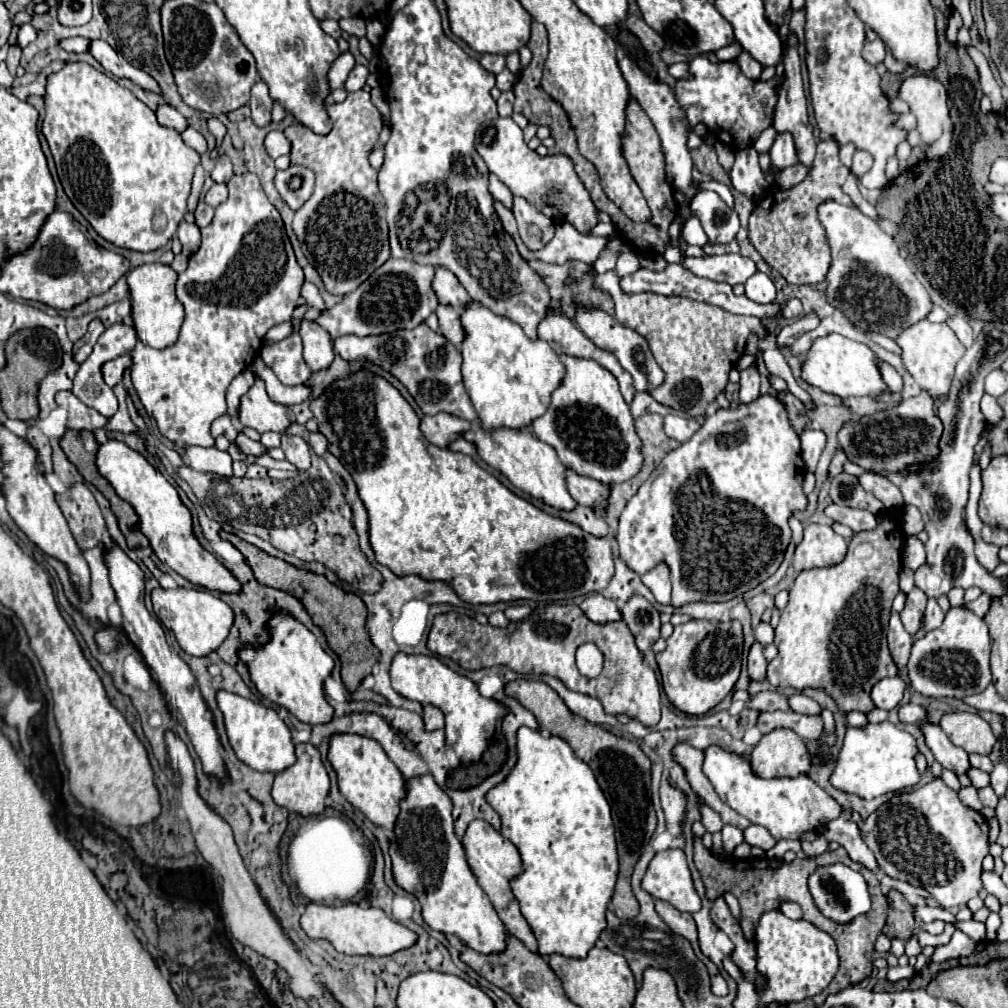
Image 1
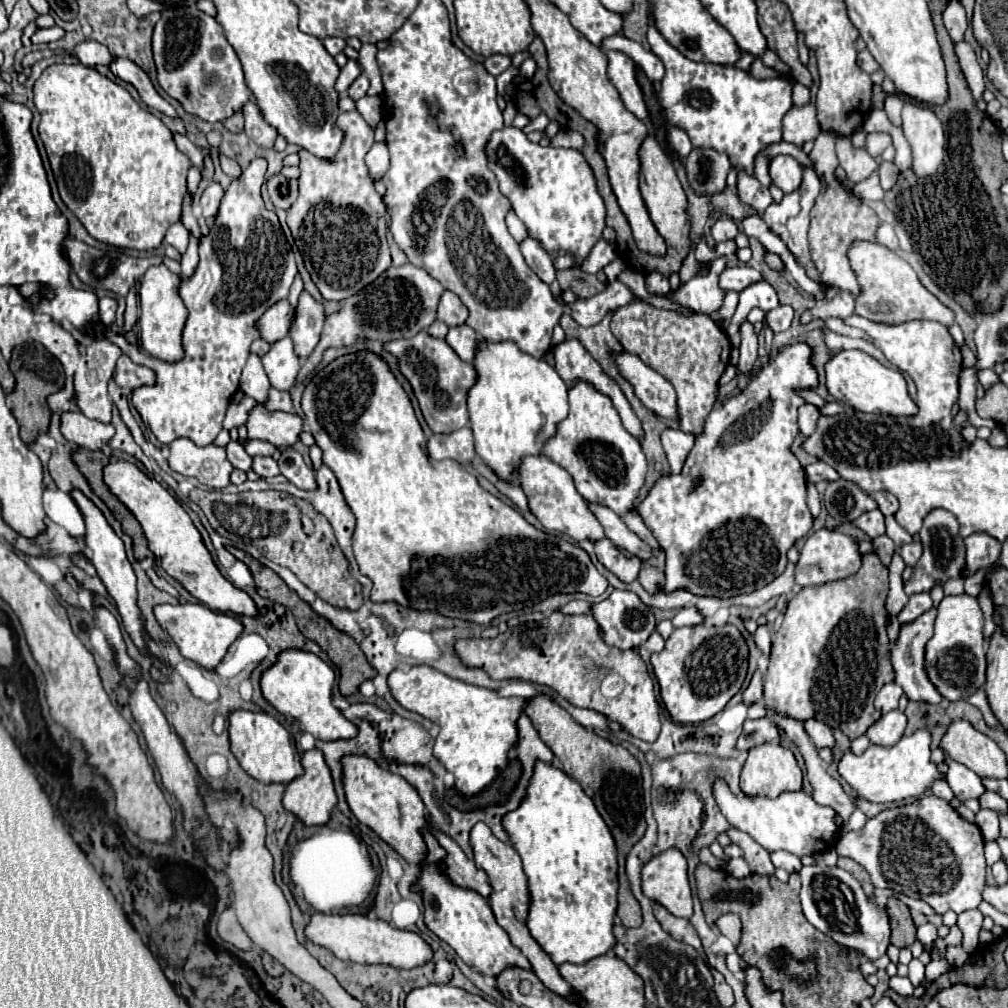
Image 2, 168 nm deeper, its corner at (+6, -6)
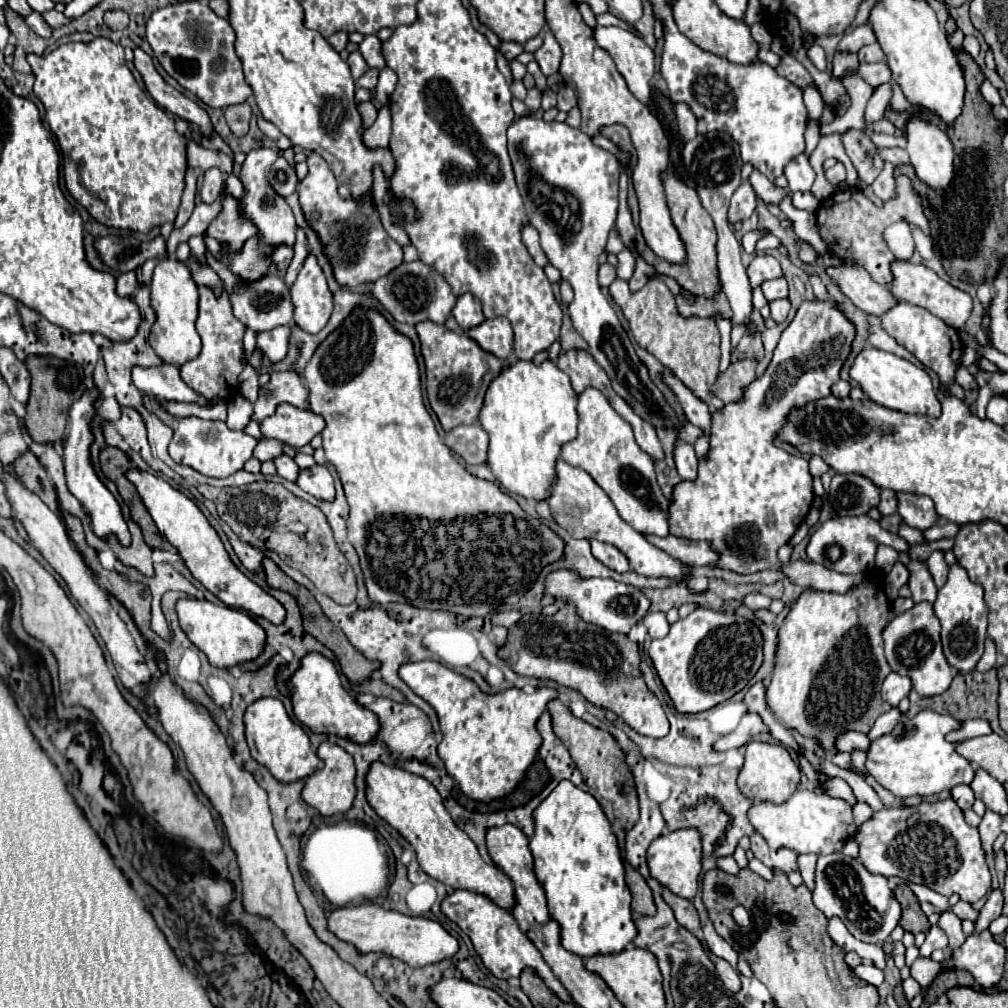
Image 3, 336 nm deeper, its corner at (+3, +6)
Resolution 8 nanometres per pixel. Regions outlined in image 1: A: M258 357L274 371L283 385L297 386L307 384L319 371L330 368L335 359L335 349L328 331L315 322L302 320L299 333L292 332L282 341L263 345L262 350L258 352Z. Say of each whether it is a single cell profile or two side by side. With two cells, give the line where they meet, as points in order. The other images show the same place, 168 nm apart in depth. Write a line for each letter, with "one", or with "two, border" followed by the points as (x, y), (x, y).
A: two, border (299, 333), (302, 341), (304, 361), (314, 374)

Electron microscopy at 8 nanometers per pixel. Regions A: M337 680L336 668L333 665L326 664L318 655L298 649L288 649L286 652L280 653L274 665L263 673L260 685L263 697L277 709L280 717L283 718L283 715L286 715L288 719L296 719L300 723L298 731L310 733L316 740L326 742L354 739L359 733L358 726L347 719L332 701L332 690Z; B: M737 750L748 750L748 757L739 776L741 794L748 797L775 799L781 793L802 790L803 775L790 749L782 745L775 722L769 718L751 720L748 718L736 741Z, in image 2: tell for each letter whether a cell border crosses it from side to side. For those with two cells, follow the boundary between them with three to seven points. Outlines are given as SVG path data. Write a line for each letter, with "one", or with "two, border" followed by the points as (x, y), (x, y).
A: one
B: two, border (781, 743), (764, 742), (752, 746), (748, 750)

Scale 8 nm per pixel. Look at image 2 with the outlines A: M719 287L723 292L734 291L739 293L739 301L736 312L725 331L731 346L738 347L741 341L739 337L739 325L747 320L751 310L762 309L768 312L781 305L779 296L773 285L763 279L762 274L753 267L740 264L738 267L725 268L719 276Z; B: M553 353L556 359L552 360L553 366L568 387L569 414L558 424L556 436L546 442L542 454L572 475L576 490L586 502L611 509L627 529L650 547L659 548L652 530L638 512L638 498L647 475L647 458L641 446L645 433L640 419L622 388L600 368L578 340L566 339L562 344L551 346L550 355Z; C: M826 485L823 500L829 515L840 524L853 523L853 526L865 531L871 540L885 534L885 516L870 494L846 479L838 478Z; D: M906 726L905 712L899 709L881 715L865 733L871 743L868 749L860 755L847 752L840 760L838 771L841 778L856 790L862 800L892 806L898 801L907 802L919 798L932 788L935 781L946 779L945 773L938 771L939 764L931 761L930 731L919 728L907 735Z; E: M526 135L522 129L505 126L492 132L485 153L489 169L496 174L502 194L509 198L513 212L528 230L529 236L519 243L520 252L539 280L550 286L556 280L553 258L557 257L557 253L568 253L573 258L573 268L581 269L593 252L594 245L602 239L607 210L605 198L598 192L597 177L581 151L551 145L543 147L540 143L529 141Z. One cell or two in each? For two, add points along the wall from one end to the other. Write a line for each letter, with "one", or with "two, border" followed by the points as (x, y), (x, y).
A: two, border (765, 280), (750, 284), (739, 294)
B: two, border (568, 390), (579, 380), (591, 384), (609, 399), (625, 429), (640, 442)
C: two, border (877, 508), (864, 512), (852, 522)
D: two, border (905, 734), (891, 746), (871, 744)
E: two, border (528, 236), (531, 236), (552, 258)

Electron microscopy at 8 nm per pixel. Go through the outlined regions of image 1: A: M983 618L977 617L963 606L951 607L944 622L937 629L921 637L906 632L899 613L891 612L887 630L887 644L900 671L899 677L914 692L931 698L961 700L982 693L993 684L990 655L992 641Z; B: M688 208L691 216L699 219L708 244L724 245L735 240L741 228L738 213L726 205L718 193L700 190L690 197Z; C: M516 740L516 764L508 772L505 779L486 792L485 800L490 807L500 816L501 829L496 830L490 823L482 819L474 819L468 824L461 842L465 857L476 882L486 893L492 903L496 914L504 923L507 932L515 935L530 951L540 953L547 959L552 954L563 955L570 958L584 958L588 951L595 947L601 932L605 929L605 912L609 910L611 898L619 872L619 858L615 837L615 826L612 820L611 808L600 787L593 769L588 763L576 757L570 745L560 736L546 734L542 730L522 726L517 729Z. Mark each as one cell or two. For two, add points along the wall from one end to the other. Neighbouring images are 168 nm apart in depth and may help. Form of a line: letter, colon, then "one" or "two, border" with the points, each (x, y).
A: two, border (914, 637), (910, 653), (904, 664), (909, 685)
B: one
C: two, border (499, 830), (519, 854), (522, 871), (509, 885), (521, 916), (535, 937), (537, 951)

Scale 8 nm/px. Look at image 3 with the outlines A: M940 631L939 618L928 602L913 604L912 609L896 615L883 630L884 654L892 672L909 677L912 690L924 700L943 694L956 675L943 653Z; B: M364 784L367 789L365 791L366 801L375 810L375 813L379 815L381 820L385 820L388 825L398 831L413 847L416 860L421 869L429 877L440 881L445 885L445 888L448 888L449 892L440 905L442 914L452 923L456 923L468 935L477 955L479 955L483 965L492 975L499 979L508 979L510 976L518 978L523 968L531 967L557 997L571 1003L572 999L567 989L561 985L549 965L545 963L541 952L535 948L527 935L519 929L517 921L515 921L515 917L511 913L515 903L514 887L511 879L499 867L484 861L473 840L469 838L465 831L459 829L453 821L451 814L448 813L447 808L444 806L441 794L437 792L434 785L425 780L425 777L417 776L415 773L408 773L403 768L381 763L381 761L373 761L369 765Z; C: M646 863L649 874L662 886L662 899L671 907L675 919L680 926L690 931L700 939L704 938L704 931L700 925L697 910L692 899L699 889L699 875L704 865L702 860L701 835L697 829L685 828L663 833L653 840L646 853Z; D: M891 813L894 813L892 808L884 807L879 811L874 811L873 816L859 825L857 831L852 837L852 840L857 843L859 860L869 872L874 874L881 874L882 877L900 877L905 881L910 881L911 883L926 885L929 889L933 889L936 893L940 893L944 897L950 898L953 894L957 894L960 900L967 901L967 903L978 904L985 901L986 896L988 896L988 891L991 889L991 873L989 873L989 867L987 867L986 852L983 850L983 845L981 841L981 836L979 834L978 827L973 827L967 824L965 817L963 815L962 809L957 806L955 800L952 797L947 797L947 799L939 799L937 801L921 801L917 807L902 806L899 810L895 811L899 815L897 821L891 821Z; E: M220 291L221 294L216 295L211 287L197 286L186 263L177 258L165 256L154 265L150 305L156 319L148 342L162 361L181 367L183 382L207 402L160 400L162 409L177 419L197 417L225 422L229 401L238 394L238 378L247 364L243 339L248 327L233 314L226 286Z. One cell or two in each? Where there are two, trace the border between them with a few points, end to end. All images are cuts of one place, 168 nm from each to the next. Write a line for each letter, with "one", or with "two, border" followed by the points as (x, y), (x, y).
A: one
B: two, border (449, 891), (454, 888), (467, 888), (488, 896), (495, 903), (510, 910)
C: two, border (662, 888), (668, 888), (679, 896), (691, 901)
D: one
E: two, border (198, 286), (195, 330), (200, 338), (200, 350), (194, 357), (180, 366)

